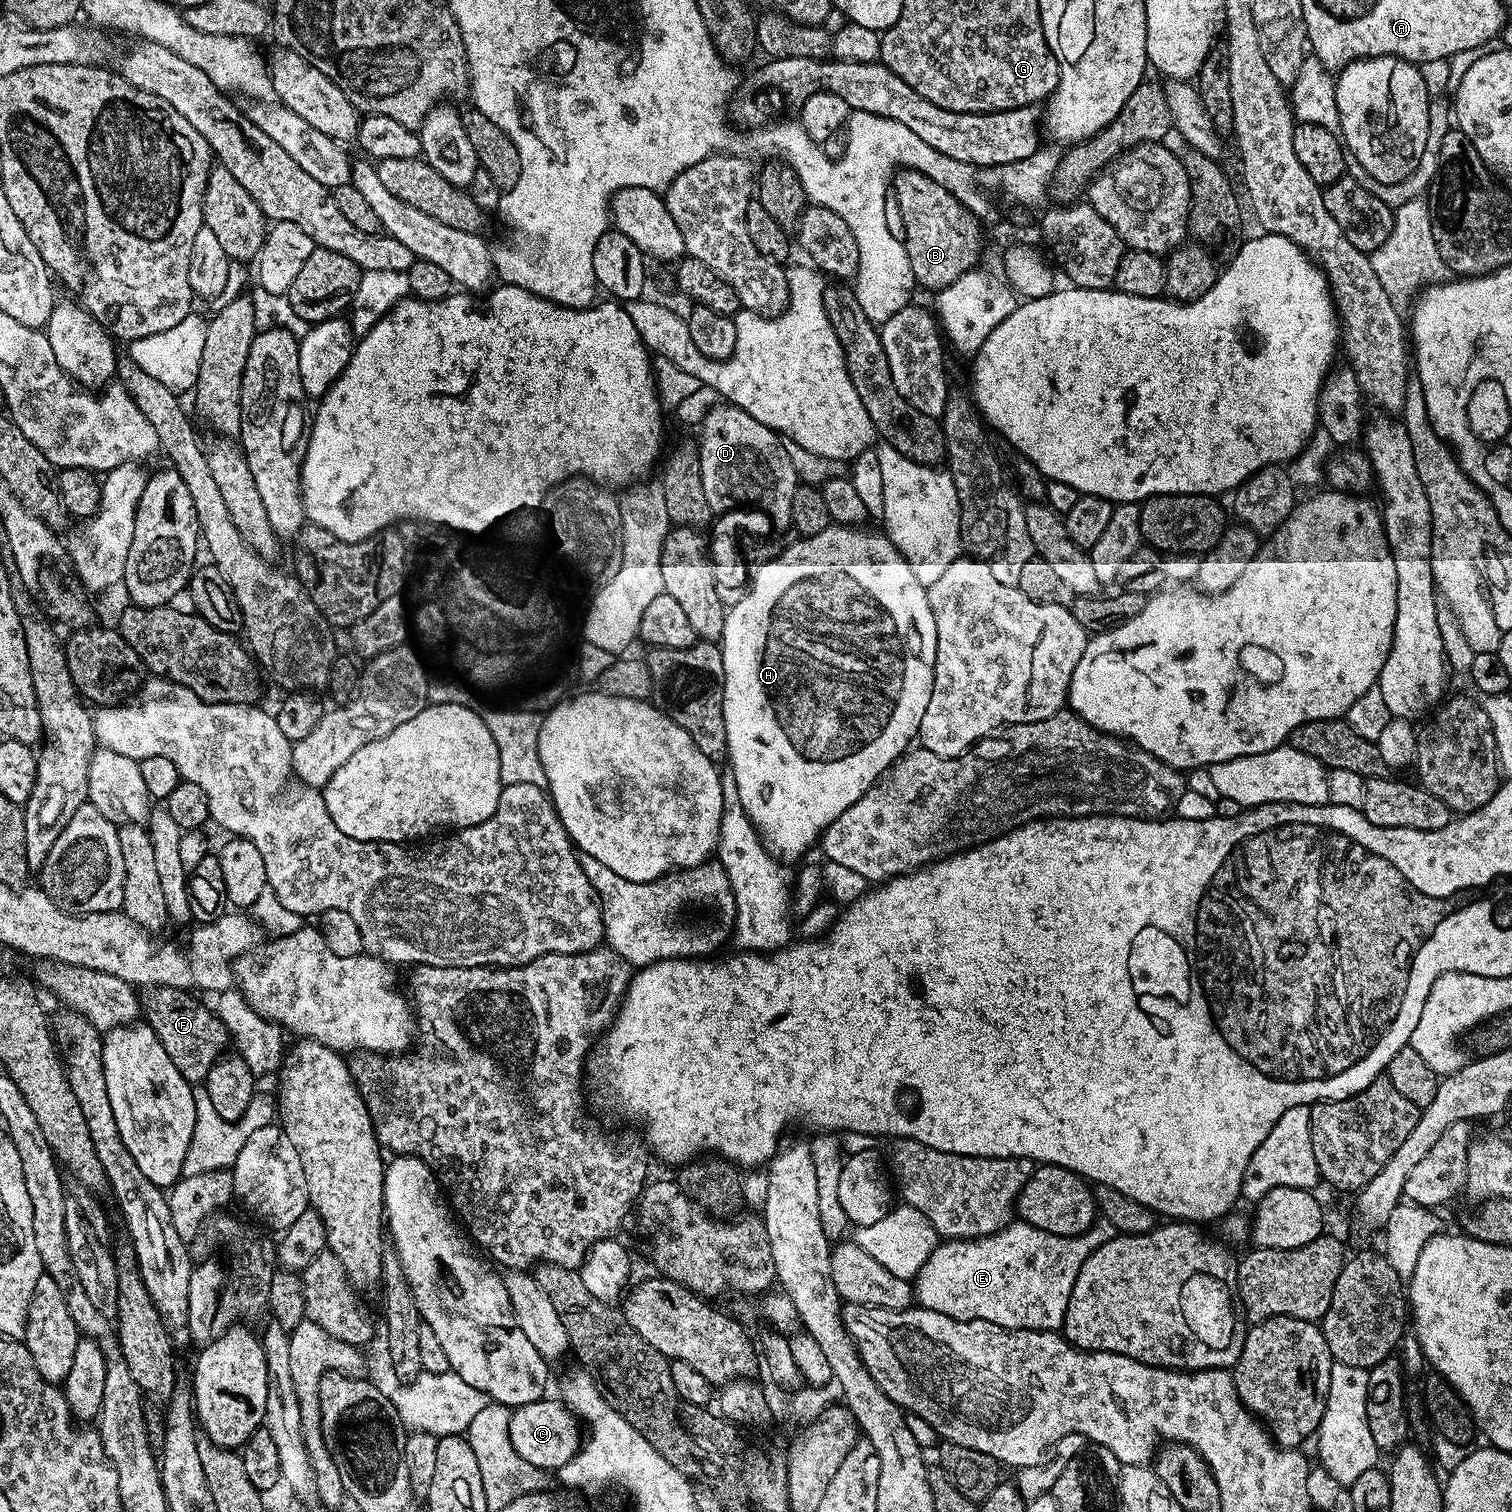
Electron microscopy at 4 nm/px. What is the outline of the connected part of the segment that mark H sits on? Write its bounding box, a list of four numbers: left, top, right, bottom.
[718,523,936,862]

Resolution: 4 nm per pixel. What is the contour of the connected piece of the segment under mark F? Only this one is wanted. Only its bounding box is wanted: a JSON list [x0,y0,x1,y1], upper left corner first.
[139,986,230,1086]

